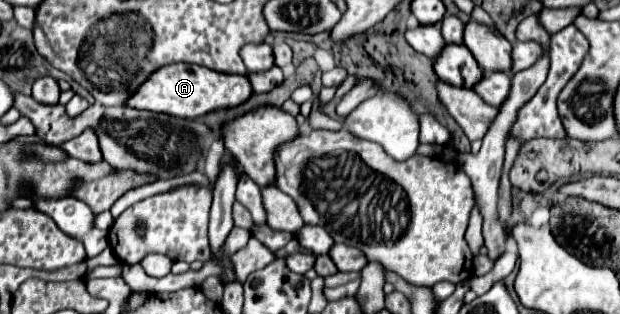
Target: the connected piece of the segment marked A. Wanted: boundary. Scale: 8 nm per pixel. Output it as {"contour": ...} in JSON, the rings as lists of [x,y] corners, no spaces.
{"contour":[[[171,63],[157,69],[143,87],[137,89],[137,95],[129,99],[129,107],[147,109],[177,117],[201,117],[219,109],[239,107],[253,95],[253,87],[247,75],[229,75],[219,71],[209,71],[205,67],[189,65],[189,63]]]}

